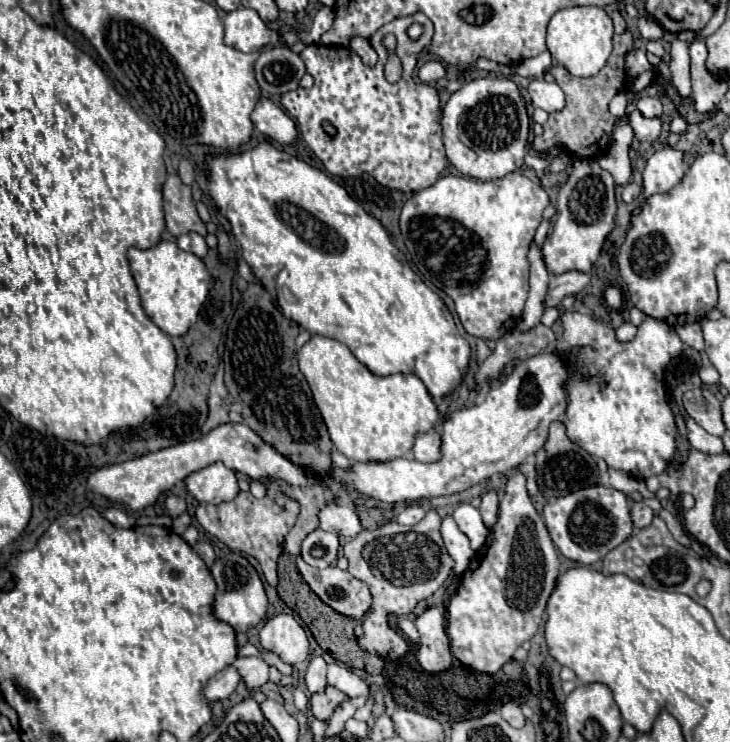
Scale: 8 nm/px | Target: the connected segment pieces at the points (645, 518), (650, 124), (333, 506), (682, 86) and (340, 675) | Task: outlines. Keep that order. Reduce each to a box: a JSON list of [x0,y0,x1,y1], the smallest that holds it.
[[631,502,655,528],[629,110,663,142],[319,502,361,538],[669,40,691,98],[327,664,369,696]]

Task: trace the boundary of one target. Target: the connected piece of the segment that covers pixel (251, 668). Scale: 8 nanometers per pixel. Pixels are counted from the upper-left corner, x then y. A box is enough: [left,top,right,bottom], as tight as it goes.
[233,656,269,690]

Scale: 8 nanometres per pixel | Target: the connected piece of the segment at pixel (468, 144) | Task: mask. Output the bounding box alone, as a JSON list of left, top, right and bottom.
[441,78,527,180]

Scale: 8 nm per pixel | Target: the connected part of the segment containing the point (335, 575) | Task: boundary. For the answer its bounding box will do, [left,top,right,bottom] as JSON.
[297,556,371,620]

